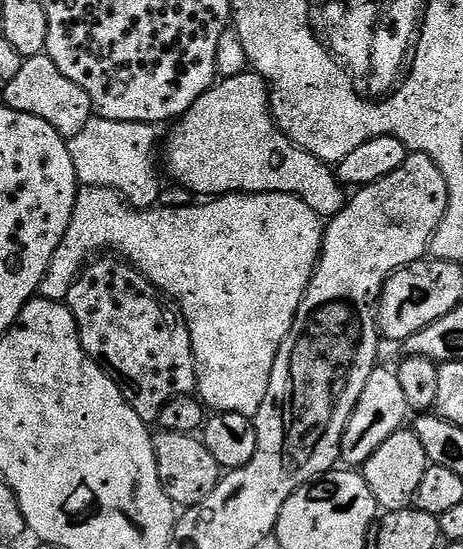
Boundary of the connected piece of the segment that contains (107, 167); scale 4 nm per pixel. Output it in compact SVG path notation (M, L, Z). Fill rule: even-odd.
M94 115L92 120L79 130L79 134L68 137L68 153L74 163L78 181L84 187L111 188L120 191L122 197L130 207L138 211L148 211L158 205L161 194L161 184L155 176L153 166L153 150L157 144L158 129L152 124L143 122L115 122L99 115Z

